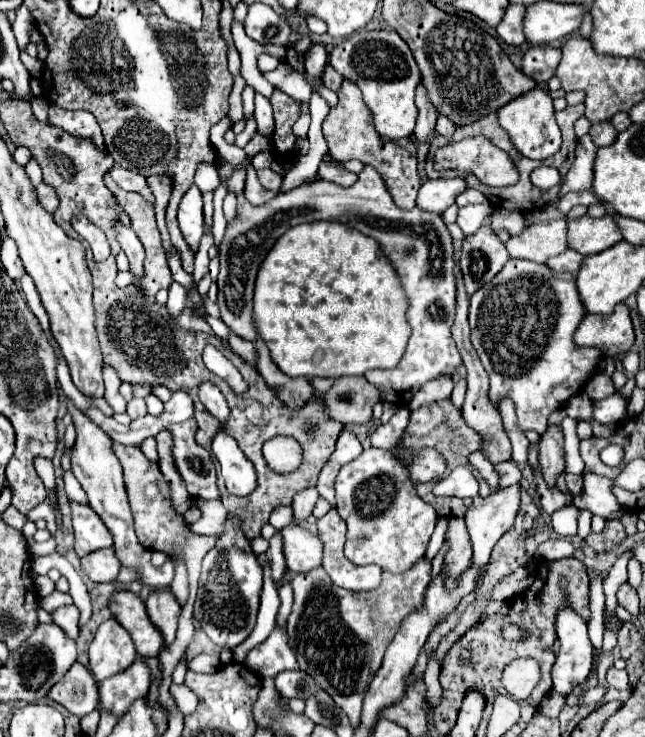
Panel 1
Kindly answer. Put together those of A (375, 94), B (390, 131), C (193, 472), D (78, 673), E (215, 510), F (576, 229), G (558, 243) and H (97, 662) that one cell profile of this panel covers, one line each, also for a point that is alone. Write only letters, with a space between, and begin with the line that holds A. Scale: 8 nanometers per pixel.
A B
C
D
E
F
G
H

